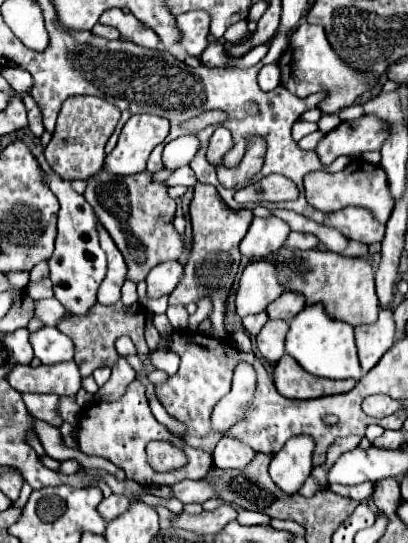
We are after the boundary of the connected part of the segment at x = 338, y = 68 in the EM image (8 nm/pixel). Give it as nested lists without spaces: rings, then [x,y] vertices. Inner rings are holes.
[[[302,23],[298,29],[290,35],[290,47],[288,47],[280,59],[282,69],[282,85],[290,89],[298,97],[308,97],[318,91],[328,91],[328,97],[320,103],[320,111],[326,115],[338,113],[342,107],[352,105],[362,93],[372,89],[380,77],[372,73],[360,73],[356,69],[346,67],[336,53],[332,53],[332,47],[326,39],[326,33],[320,25]]]

